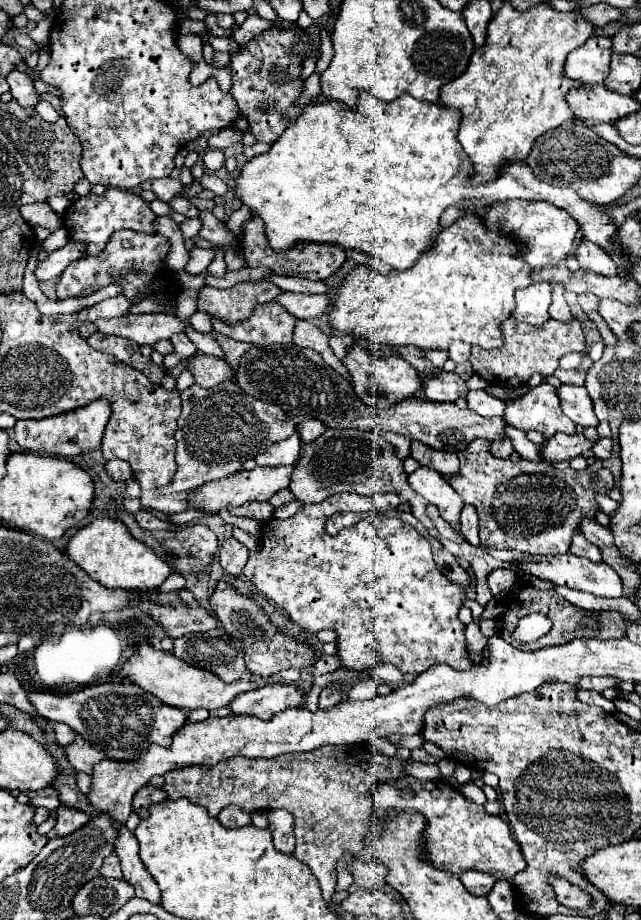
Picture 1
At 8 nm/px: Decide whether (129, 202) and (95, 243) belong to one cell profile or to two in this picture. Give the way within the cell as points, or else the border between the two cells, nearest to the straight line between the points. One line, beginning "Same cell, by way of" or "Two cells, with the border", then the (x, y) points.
Same cell, by way of (112, 220)

